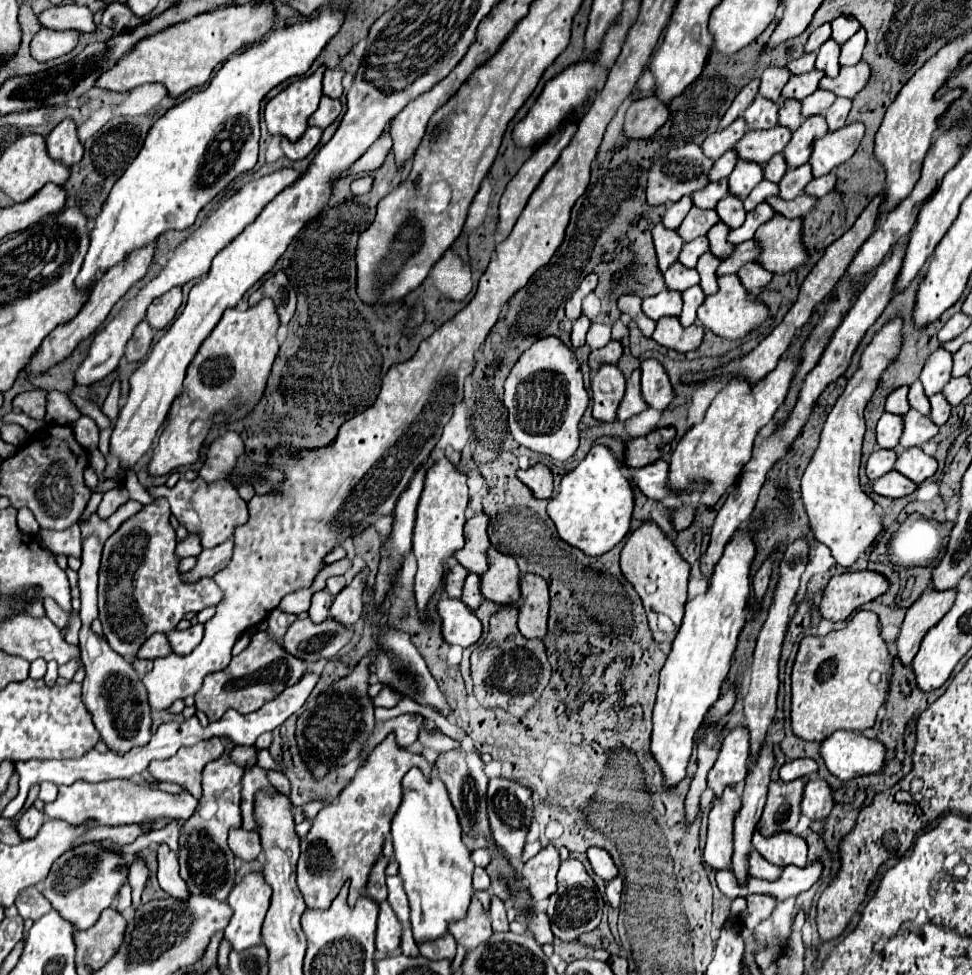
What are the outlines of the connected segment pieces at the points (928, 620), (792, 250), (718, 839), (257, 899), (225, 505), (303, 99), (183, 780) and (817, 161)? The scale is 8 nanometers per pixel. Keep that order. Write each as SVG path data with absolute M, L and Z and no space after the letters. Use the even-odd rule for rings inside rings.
M928 590L920 596L916 604L908 608L904 622L900 624L900 632L896 636L896 650L898 650L896 658L900 660L902 666L908 666L914 660L922 638L950 610L954 596L956 590L946 590L946 592Z
M774 216L766 224L762 224L754 234L754 240L760 244L756 264L774 274L792 272L808 260L808 252L804 250L800 238L802 220Z
M726 788L722 796L716 798L708 814L708 840L704 848L704 862L714 870L726 870L732 862L732 824L736 810L740 806L740 796L734 788Z
M262 872L246 874L230 892L228 904L234 910L224 936L234 950L246 950L262 944L262 922L270 906L270 886L262 878Z
M200 476L192 482L188 480L180 480L174 488L166 488L166 485L151 487L147 489L154 498L166 498L170 502L170 510L176 516L176 520L180 524L184 524L184 528L188 532L196 532L202 538L202 548L214 548L226 540L232 538L232 532L236 526L242 526L248 522L248 508L246 502L238 496L238 490L234 490L234 486L228 480L216 480L216 482L206 482ZM188 504L192 504L192 510L198 516L198 524L190 524L184 522L182 514L188 510Z
M320 66L310 78L292 82L266 104L264 120L272 136L280 136L290 142L302 138L308 128L308 118L322 98L322 74L324 66Z
M222 738L202 740L190 748L180 748L172 758L150 762L148 772L158 782L180 784L194 798L200 798L202 796L200 772L208 762L220 758L222 752L224 752Z
M854 122L832 134L822 136L814 144L812 156L808 160L808 164L812 166L812 176L818 178L830 174L834 168L846 162L856 152L862 136L864 136L864 126L860 122Z

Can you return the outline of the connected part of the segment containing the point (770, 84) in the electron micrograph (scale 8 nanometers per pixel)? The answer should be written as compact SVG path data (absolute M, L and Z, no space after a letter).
M776 66L766 68L760 78L760 94L768 100L778 102L780 92L788 80L790 80L790 72L786 68L776 68Z

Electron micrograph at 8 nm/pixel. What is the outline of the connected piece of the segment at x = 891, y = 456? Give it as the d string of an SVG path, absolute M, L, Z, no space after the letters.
M876 448L872 452L872 456L868 458L868 462L866 462L866 476L868 476L868 480L874 482L876 478L880 478L886 472L890 472L894 468L894 462L896 462L896 452L894 450Z

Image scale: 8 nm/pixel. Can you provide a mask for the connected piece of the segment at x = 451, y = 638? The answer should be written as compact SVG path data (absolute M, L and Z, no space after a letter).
M442 598L436 604L436 610L442 622L442 640L446 644L458 644L462 648L468 648L480 638L482 624L472 614L472 610L462 604L462 600Z

